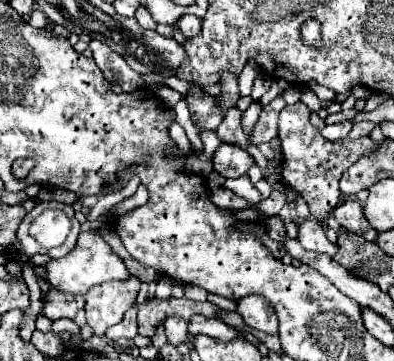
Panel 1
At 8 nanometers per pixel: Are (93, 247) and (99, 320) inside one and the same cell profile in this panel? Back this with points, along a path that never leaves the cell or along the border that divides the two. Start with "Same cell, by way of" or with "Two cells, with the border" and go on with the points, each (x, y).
Two cells, with the border (84, 296), (89, 289), (101, 283), (114, 280), (123, 282), (130, 277), (130, 274)

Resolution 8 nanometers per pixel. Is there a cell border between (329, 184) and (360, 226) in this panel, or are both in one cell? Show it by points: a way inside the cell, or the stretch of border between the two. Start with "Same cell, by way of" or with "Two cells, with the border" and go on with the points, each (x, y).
Two cells, with the border (332, 215), (332, 212), (335, 210), (335, 207), (338, 207), (340, 205), (340, 202), (342, 202), (343, 197)

